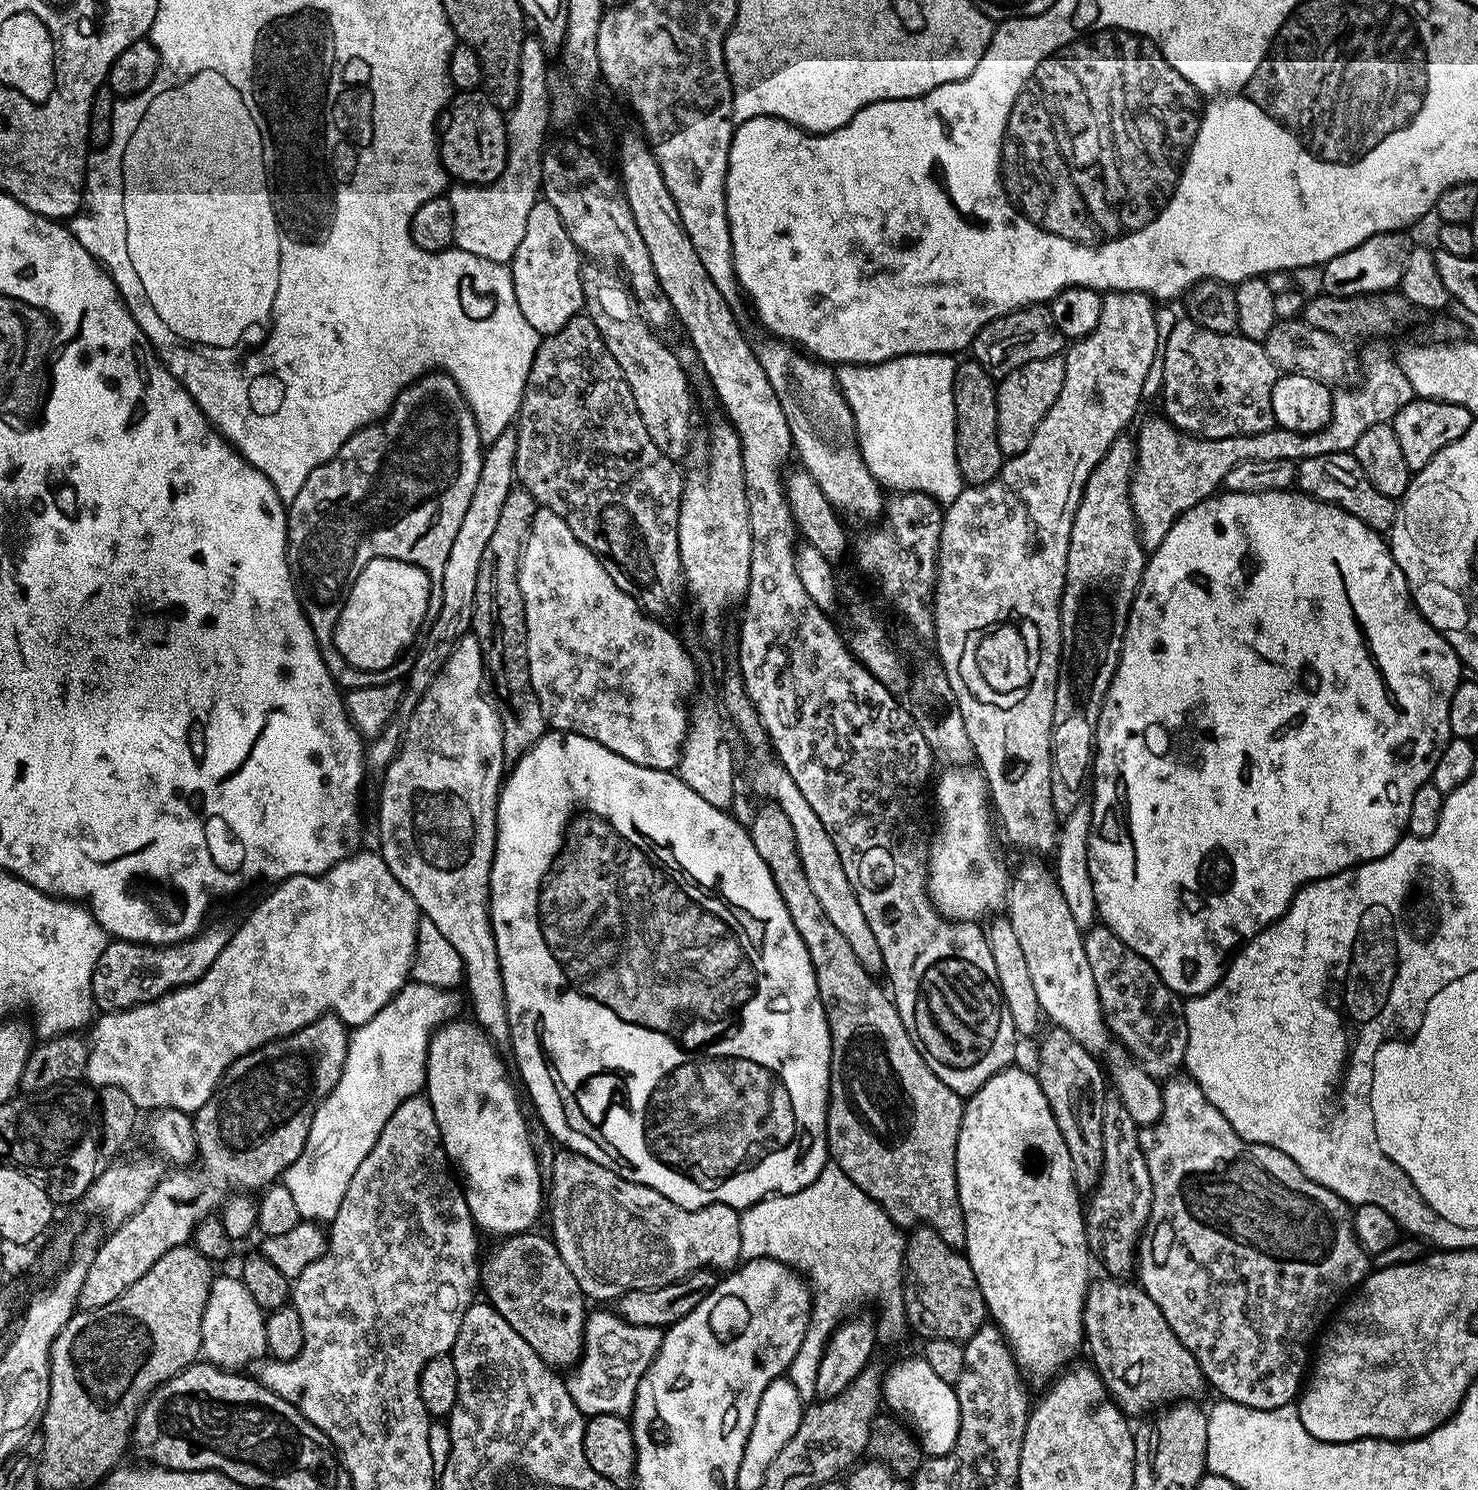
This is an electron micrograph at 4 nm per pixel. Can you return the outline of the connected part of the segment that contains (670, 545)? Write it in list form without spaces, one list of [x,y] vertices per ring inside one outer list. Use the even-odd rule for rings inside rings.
[[[586,314],[570,318],[560,330],[545,335],[541,339],[538,350],[534,354],[534,362],[530,366],[530,374],[526,378],[526,386],[520,403],[520,415],[515,421],[514,430],[518,442],[516,480],[519,487],[528,491],[539,507],[548,508],[554,514],[558,514],[558,518],[562,518],[562,522],[566,522],[566,526],[570,526],[570,530],[574,530],[574,538],[578,538],[578,542],[582,542],[582,546],[589,548],[600,559],[606,574],[610,574],[610,578],[614,578],[614,586],[618,586],[618,590],[630,594],[630,598],[634,598],[634,602],[638,602],[638,606],[643,608],[649,616],[664,618],[667,612],[678,611],[680,592],[682,596],[686,588],[680,570],[680,551],[678,550],[678,514],[686,480],[685,477],[680,477],[680,472],[676,469],[679,467],[672,459],[666,454],[662,454],[662,450],[658,450],[658,446],[654,446],[654,438],[650,438],[650,434],[646,434],[642,414],[638,414],[638,406],[634,406],[634,394],[630,394],[630,386],[626,382],[618,362],[614,362],[610,350],[606,350],[606,342],[602,342],[602,334],[598,334],[598,326],[594,326],[594,322]]]

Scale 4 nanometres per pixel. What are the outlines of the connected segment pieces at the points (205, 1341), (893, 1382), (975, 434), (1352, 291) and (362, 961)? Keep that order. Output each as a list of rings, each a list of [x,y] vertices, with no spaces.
[[[217,1275],[208,1288],[200,1347],[207,1363],[225,1370],[244,1370],[248,1363],[259,1361],[268,1351],[264,1325],[266,1313],[254,1298],[250,1298],[250,1290],[246,1290],[243,1280],[232,1276]]]
[[[924,1359],[904,1360],[894,1365],[889,1372],[885,1371],[882,1376],[882,1400],[887,1407],[889,1404],[893,1408],[893,1413],[905,1412],[912,1419],[911,1427],[925,1457],[941,1456],[952,1449],[960,1425],[956,1390],[953,1385],[942,1382],[942,1378],[938,1378],[938,1374],[926,1366]]]
[[[965,358],[957,363],[952,391],[956,415],[956,457],[958,470],[968,486],[990,482],[999,474],[1006,459],[998,446],[996,386],[993,373],[986,371],[977,360]]]
[[[1407,231],[1378,234],[1374,238],[1366,238],[1362,246],[1354,246],[1354,250],[1338,254],[1338,258],[1323,265],[1323,291],[1330,296],[1361,296],[1367,292],[1395,289],[1406,270],[1406,258],[1414,244],[1408,235]]]
[[[357,851],[320,876],[290,876],[279,881],[269,891],[273,892],[249,914],[248,921],[240,929],[237,927],[233,931],[232,941],[222,950],[222,954],[218,954],[214,966],[210,966],[210,970],[206,970],[206,974],[198,978],[198,982],[187,984],[184,988],[175,988],[173,992],[167,992],[154,1002],[139,1004],[137,1008],[127,1008],[125,1012],[105,1012],[97,1015],[90,1028],[92,1036],[90,1035],[88,1040],[88,1061],[84,1071],[87,1083],[97,1089],[118,1086],[126,1090],[126,1094],[140,1110],[173,1108],[179,1112],[195,1114],[212,1097],[212,1093],[224,1078],[224,1071],[234,1060],[250,1054],[271,1040],[294,1034],[302,1030],[302,1026],[310,1026],[310,1022],[329,1014],[338,1017],[342,1023],[349,1026],[370,1022],[370,1018],[374,1018],[374,1014],[378,1014],[378,1010],[382,1010],[382,1006],[386,1006],[386,1002],[390,1002],[398,994],[398,990],[402,990],[405,984],[409,983],[412,962],[416,959],[416,931],[422,913],[417,908],[414,898],[410,898],[410,894],[402,886],[402,882],[398,882],[398,878],[390,874],[390,866],[386,866],[383,858],[375,851],[364,851]]]

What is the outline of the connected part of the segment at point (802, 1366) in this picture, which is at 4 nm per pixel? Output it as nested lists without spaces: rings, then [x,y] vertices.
[[[829,1162],[824,1165],[822,1174],[802,1190],[794,1194],[767,1196],[757,1204],[740,1212],[740,1233],[742,1234],[741,1257],[744,1260],[770,1258],[790,1266],[808,1281],[812,1289],[812,1313],[802,1346],[790,1362],[786,1379],[794,1382],[794,1390],[805,1402],[817,1399],[816,1379],[818,1366],[824,1357],[824,1347],[832,1333],[840,1327],[845,1318],[851,1317],[859,1304],[867,1300],[880,1300],[880,1320],[876,1324],[876,1335],[881,1341],[896,1340],[906,1329],[904,1315],[904,1245],[906,1236],[896,1227],[874,1198],[870,1198],[853,1182],[845,1172]]]

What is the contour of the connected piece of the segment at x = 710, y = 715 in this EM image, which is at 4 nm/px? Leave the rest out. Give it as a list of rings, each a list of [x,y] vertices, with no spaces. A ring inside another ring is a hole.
[[[708,700],[691,705],[688,732],[684,736],[684,747],[680,750],[678,775],[686,786],[690,786],[690,790],[694,790],[694,794],[698,794],[698,798],[710,802],[710,806],[728,810],[736,796],[736,764],[732,761],[731,746],[724,741],[725,719],[721,709],[717,705],[716,708]]]

